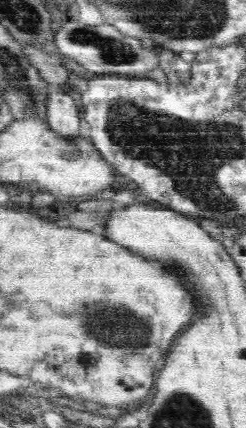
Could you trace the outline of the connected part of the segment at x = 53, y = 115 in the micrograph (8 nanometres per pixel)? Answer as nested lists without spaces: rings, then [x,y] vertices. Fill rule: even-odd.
[[[63,92],[49,94],[47,123],[55,134],[63,138],[75,138],[79,134],[81,118],[71,96]]]

